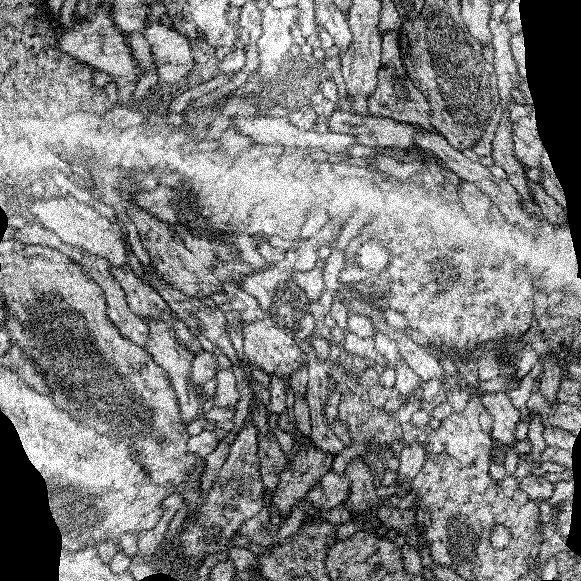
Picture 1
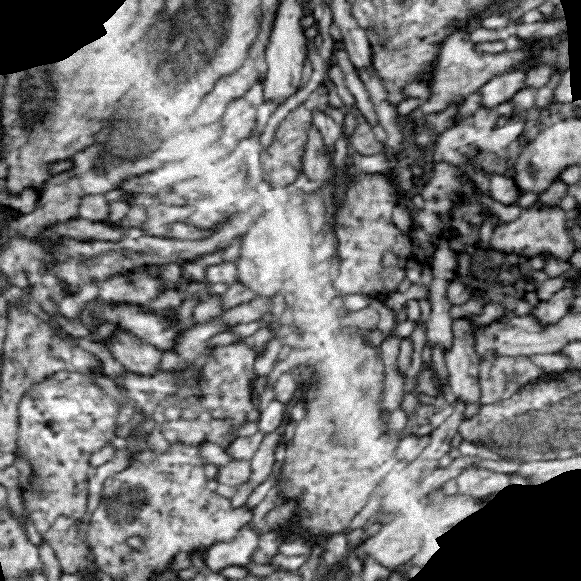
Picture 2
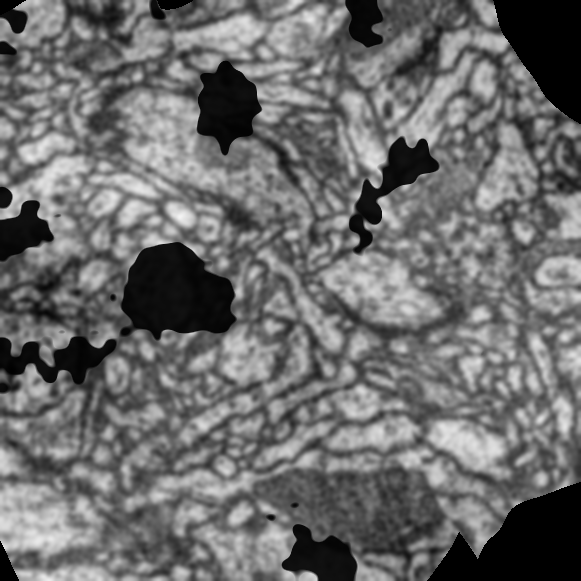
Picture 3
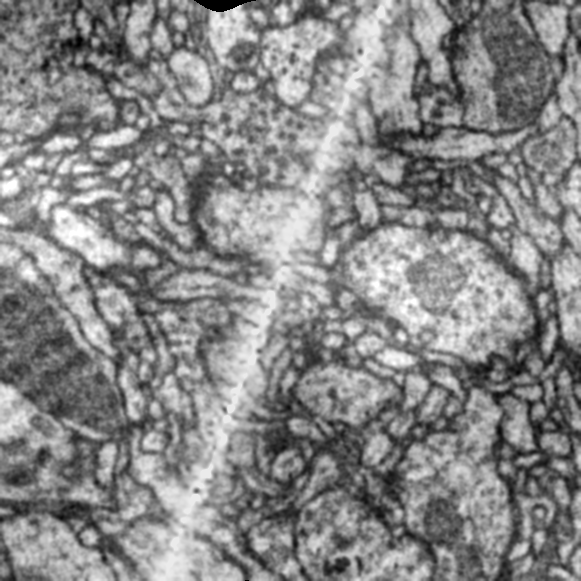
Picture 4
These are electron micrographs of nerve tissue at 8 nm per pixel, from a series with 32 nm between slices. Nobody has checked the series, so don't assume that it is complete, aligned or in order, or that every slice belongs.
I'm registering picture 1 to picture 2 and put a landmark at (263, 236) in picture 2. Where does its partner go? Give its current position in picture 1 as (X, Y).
(259, 351)

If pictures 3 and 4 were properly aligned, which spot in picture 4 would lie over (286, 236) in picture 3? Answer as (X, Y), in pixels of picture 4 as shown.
(329, 266)

